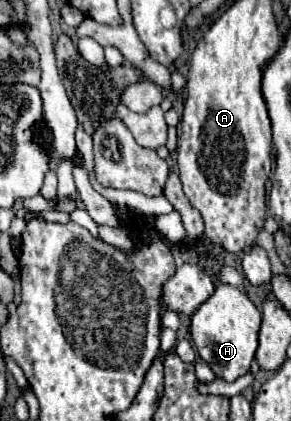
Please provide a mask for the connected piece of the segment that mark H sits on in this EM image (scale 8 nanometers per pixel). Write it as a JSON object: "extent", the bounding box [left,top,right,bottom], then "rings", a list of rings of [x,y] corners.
{"extent":[191,284,261,382],"rings":[[[219,284],[213,296],[199,306],[191,316],[191,336],[199,356],[211,366],[215,376],[233,382],[249,372],[249,364],[257,350],[257,334],[261,326],[261,312],[239,288]]]}

